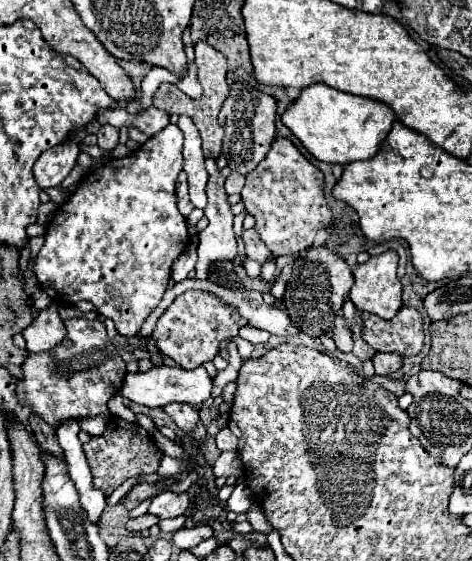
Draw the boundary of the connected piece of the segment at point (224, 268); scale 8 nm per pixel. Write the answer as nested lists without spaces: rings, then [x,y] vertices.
[[[215,261],[215,265],[211,265],[209,269],[207,279],[227,289],[249,289],[249,291],[259,291],[259,293],[271,291],[271,285],[267,281],[263,281],[261,277],[249,277],[243,265],[235,261]]]

